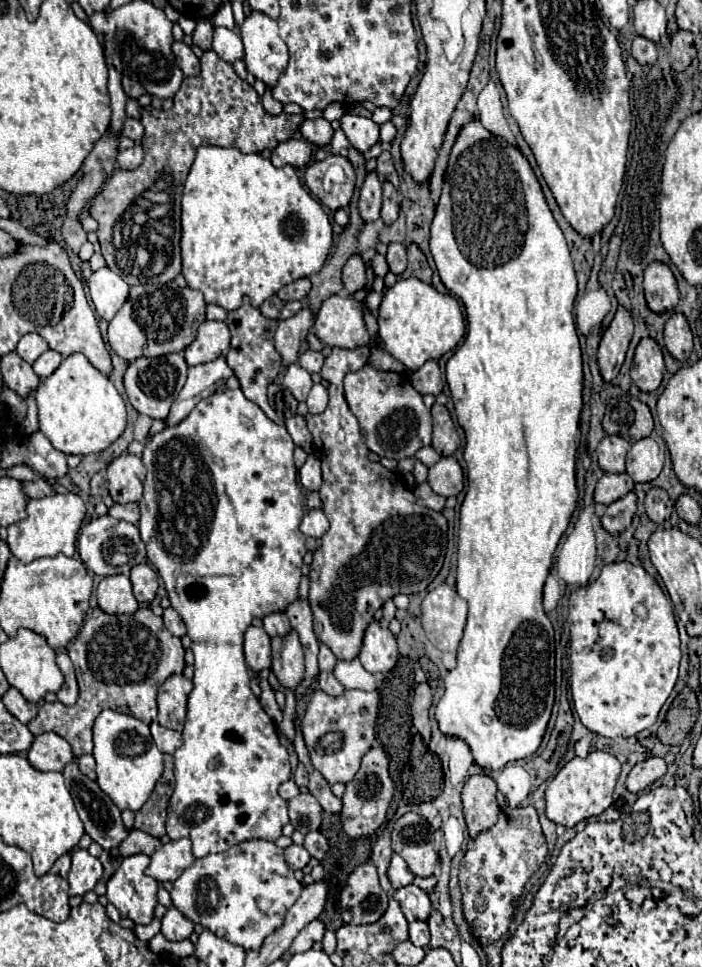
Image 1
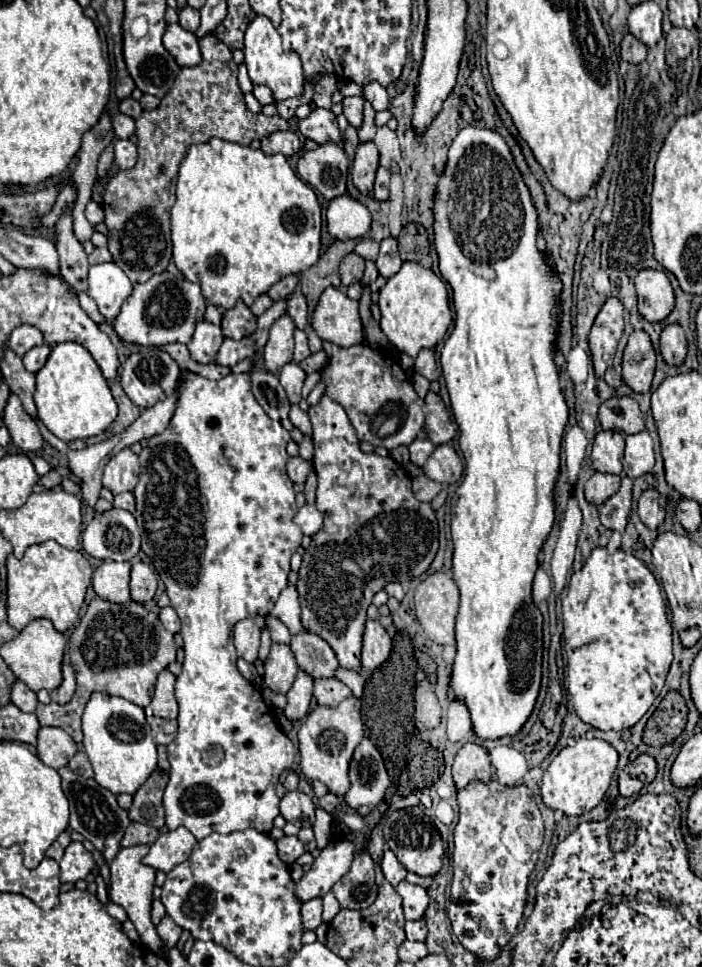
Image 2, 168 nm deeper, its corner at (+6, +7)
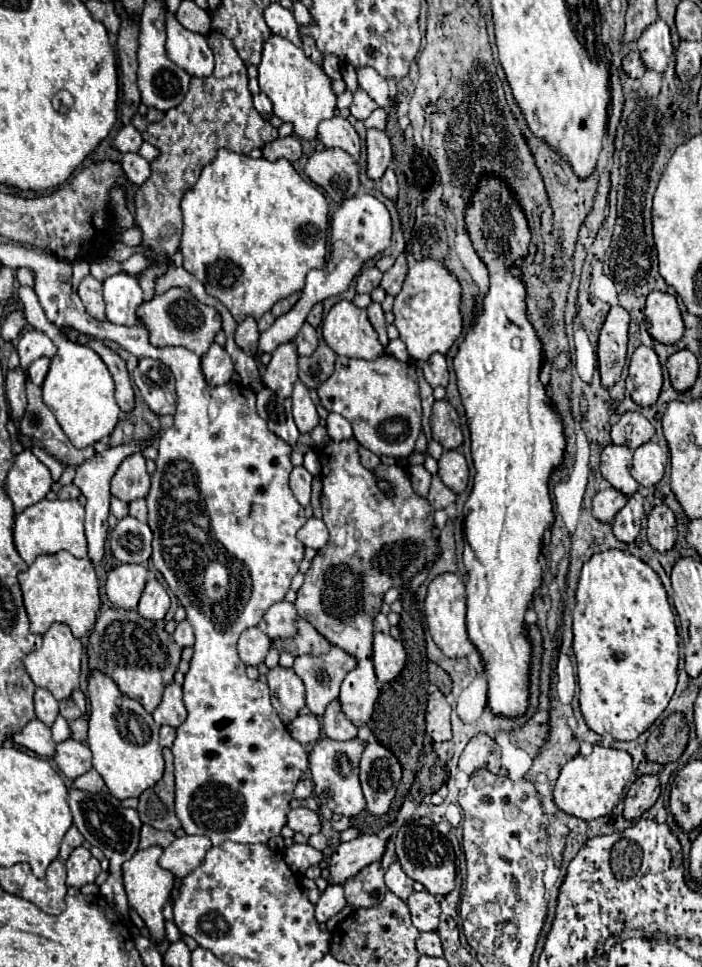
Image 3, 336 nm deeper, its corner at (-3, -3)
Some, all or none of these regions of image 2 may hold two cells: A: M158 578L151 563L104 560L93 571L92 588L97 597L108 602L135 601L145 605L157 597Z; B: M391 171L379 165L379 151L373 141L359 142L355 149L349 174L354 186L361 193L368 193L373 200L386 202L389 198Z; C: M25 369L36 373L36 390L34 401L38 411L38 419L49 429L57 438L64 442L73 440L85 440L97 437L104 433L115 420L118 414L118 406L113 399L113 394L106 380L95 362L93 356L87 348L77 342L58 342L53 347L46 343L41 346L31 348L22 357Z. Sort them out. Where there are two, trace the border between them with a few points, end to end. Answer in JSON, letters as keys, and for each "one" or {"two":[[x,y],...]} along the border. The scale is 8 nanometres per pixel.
{"A":{"two":[[131,562],[129,573],[129,595],[131,600]]},"B":{"two":[[380,165],[375,170],[371,194]]},"C":{"two":[[51,347],[46,360],[36,373]]}}

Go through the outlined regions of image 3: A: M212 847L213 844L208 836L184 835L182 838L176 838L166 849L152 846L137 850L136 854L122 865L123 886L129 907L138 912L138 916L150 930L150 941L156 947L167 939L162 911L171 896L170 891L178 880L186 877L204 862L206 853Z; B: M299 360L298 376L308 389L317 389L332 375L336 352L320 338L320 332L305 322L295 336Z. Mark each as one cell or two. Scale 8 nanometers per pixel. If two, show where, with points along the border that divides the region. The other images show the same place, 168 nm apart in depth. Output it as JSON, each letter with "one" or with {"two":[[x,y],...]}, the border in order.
{"A":{"two":[[163,849],[157,863],[163,869],[167,869],[176,881]]},"B":{"two":[[320,338],[318,345],[310,355],[299,356]]}}

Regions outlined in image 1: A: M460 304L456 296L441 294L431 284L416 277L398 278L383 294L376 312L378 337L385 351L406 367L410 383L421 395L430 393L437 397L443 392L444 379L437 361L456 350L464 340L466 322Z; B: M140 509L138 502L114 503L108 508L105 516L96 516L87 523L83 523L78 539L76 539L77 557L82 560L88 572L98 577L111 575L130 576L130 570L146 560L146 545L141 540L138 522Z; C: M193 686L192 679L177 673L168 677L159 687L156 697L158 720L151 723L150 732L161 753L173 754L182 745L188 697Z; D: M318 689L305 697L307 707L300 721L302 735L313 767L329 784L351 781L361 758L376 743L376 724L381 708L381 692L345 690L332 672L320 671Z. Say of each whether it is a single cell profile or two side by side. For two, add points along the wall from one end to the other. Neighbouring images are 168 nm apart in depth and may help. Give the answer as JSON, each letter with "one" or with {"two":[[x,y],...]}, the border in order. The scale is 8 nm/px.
{"A":{"two":[[436,362],[433,359],[427,360],[420,367],[409,373]]},"B":{"two":[[107,514],[122,520],[137,526]]},"C":{"two":[[156,721],[167,728],[181,732]]},"D":{"two":[[319,688],[329,695],[340,695],[345,691]]}}

